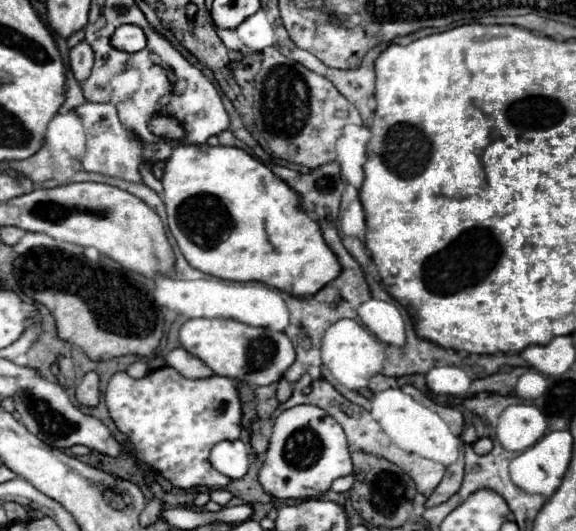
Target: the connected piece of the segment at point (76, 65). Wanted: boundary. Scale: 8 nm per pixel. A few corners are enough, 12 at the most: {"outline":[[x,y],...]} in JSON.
{"outline":[[79,42],[69,52],[69,64],[79,82],[91,74],[93,48]]}

